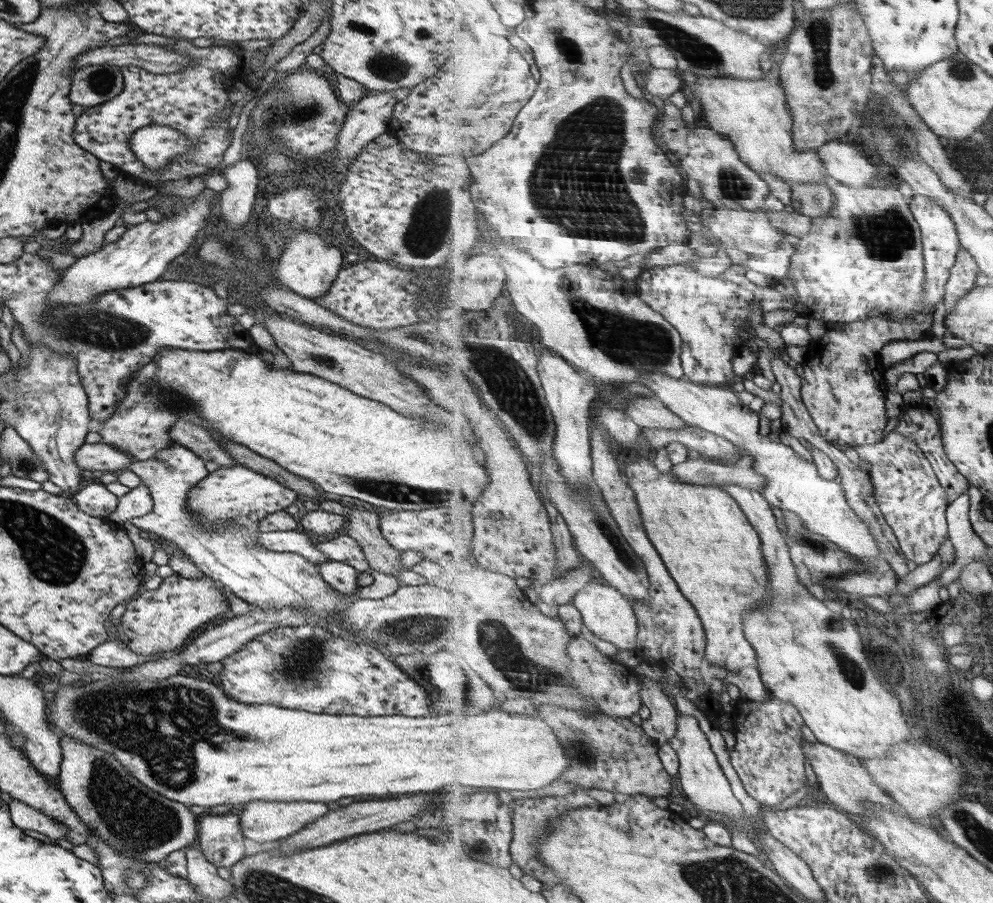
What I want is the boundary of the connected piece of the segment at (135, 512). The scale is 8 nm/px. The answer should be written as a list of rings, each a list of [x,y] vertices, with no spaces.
[[[140,485],[117,498],[117,505],[109,517],[103,518],[109,523],[123,524],[131,518],[139,518],[152,512],[152,499],[149,489]]]

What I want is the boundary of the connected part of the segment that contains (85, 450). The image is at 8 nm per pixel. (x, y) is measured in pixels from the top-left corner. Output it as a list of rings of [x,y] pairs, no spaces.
[[[83,443],[74,452],[75,464],[83,470],[101,470],[103,473],[125,471],[132,458],[117,447],[105,443]]]

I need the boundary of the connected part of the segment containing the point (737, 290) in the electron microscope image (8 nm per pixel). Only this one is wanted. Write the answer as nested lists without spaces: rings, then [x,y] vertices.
[[[686,263],[645,269],[634,284],[640,290],[641,300],[664,314],[682,334],[685,378],[702,384],[723,384],[735,378],[735,340],[742,338],[749,326],[750,318],[746,316],[750,316],[752,310],[748,308],[755,301],[751,290],[729,282],[724,275],[701,276]]]

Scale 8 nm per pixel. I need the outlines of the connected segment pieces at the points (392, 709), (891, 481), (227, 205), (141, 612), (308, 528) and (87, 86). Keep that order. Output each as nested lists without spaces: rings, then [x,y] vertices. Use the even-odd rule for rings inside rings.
[[[304,625],[269,630],[251,639],[241,650],[219,660],[222,669],[214,681],[237,702],[273,704],[279,708],[307,710],[315,714],[357,715],[362,717],[401,715],[423,717],[432,714],[427,693],[399,667],[371,644],[345,640],[325,628]]]
[[[892,430],[883,442],[861,445],[856,449],[862,460],[870,464],[869,475],[875,485],[875,498],[886,522],[897,535],[905,558],[918,566],[935,560],[941,545],[950,540],[947,521],[949,496],[916,438]]]
[[[241,158],[239,161],[226,166],[221,175],[227,182],[227,188],[219,193],[219,205],[217,206],[221,212],[223,229],[241,229],[243,224],[247,222],[247,216],[249,216],[251,206],[253,206],[253,196],[255,196],[255,188],[257,188],[257,170],[249,159]]]
[[[173,573],[164,578],[157,589],[142,589],[126,602],[118,621],[117,638],[135,654],[147,656],[156,652],[174,653],[189,642],[191,632],[199,626],[203,626],[214,616],[229,612],[229,602],[223,592],[220,582],[207,575],[188,579]]]
[[[322,509],[307,512],[300,520],[298,520],[299,528],[303,532],[311,535],[317,542],[331,538],[337,535],[339,528],[343,527],[344,514],[331,514],[331,512],[324,512]]]
[[[90,64],[73,72],[68,99],[71,104],[95,106],[117,96],[122,87],[119,67],[111,64]]]

